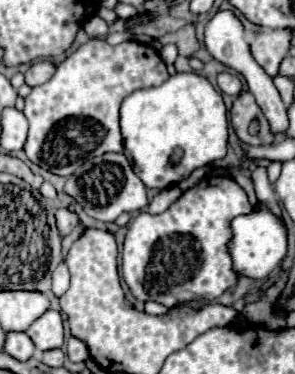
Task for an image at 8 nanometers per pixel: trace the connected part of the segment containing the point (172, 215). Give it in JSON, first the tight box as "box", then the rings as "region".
{"box":[122,177,252,309],"region":[[[204,177],[160,215],[138,213],[122,249],[122,279],[132,295],[142,303],[156,301],[172,309],[178,303],[216,299],[234,287],[240,277],[232,273],[228,237],[232,217],[244,213],[252,213],[252,205],[246,191],[230,177]]]}

